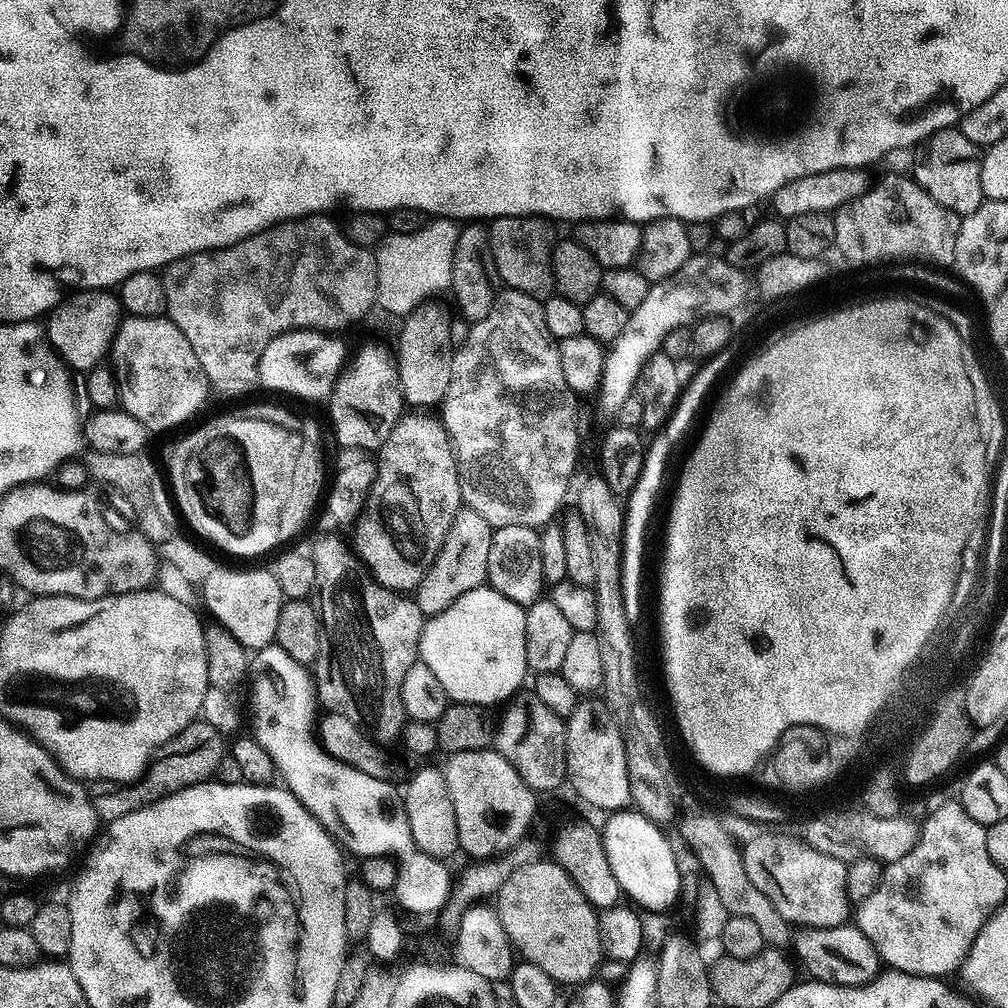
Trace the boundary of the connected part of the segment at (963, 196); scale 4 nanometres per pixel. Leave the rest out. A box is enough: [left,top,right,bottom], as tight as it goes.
[911,126,986,218]

